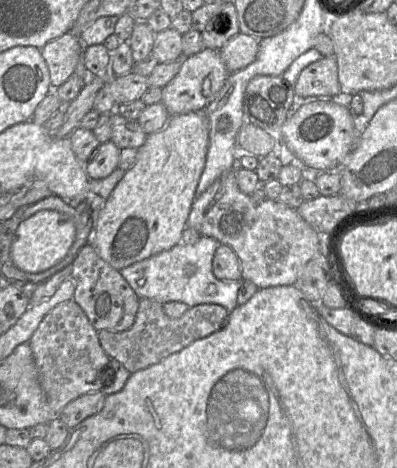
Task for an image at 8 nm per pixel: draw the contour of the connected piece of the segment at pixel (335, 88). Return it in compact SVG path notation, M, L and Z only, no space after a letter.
M323 57L305 67L297 79L294 92L300 97L335 96L341 93L335 57Z

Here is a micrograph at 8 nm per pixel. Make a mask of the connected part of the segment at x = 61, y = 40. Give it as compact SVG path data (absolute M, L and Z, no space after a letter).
M71 33L48 42L42 49L42 55L49 69L52 90L63 85L74 73L82 58L84 45Z

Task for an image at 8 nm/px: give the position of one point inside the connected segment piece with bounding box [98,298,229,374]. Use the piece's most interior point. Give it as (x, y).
(153, 336)

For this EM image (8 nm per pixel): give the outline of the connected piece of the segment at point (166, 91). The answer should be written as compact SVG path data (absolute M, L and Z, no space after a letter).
M203 48L200 52L181 59L176 76L162 88L162 101L171 116L189 112L204 112L216 98L230 72L226 68L219 50Z

